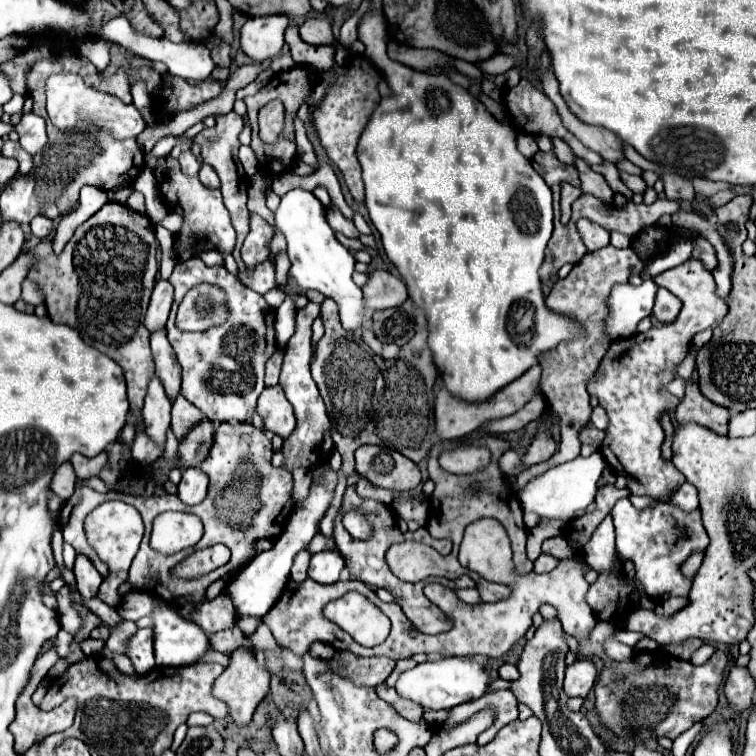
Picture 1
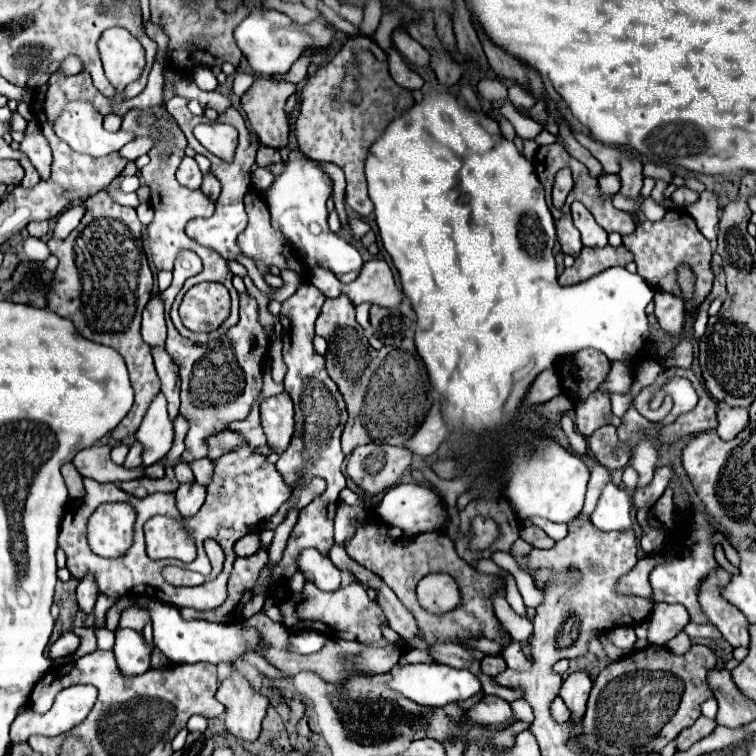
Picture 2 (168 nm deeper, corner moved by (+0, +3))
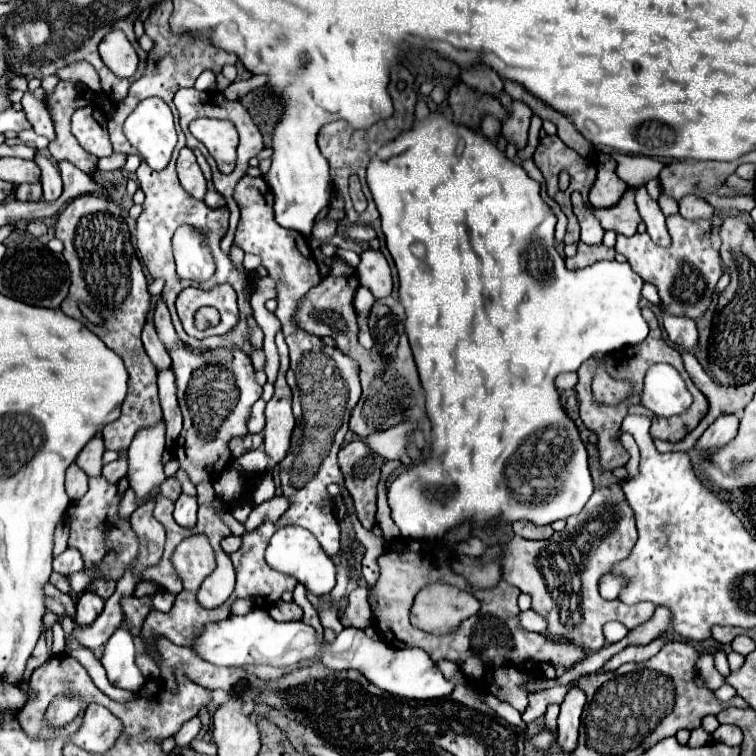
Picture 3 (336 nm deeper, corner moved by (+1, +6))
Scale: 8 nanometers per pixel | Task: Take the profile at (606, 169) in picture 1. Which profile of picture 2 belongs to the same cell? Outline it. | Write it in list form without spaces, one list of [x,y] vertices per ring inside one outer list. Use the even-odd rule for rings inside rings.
[[[616,194],[612,198],[612,202],[616,204],[616,208],[634,212],[639,218],[639,225],[636,226],[636,232],[630,236],[622,236],[622,244],[634,254],[634,262],[638,266],[638,274],[656,290],[664,290],[670,292],[674,296],[682,298],[682,290],[676,284],[676,274],[680,266],[688,266],[692,268],[696,282],[694,282],[694,294],[692,294],[692,308],[696,310],[704,298],[708,296],[708,292],[712,290],[712,280],[714,274],[710,270],[710,256],[712,256],[712,248],[710,242],[702,236],[702,232],[698,230],[694,218],[680,208],[670,208],[664,216],[664,220],[658,222],[650,222],[640,212],[638,202],[624,198],[622,194]]]

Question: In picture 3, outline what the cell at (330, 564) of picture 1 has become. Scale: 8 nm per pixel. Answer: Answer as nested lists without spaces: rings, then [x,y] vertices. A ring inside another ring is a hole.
[[[285,527],[277,529],[277,533],[271,537],[269,547],[265,551],[265,561],[287,575],[293,575],[299,583],[303,583],[311,593],[315,595],[327,595],[335,587],[335,565],[333,561],[321,551],[319,541],[303,527]]]

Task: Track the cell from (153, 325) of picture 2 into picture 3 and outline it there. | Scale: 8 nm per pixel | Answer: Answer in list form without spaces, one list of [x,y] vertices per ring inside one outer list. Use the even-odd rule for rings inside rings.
[[[145,323],[143,327],[143,333],[141,333],[141,341],[145,345],[145,351],[147,355],[151,357],[151,361],[155,363],[157,369],[163,369],[163,367],[171,367],[171,357],[165,349],[165,345],[161,343],[161,339],[157,337],[157,329],[153,323]]]

